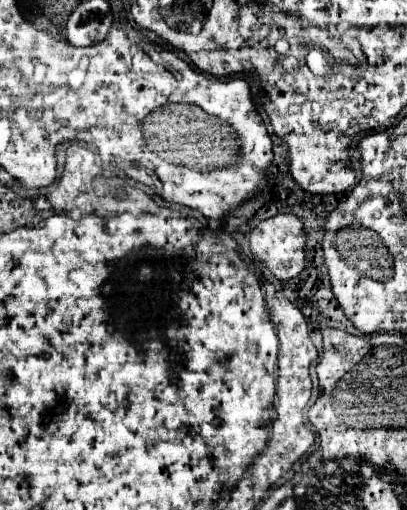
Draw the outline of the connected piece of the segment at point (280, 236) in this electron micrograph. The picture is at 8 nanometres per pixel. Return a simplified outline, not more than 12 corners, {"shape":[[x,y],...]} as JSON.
{"shape":[[296,215],[258,223],[250,249],[280,281],[304,269]]}

